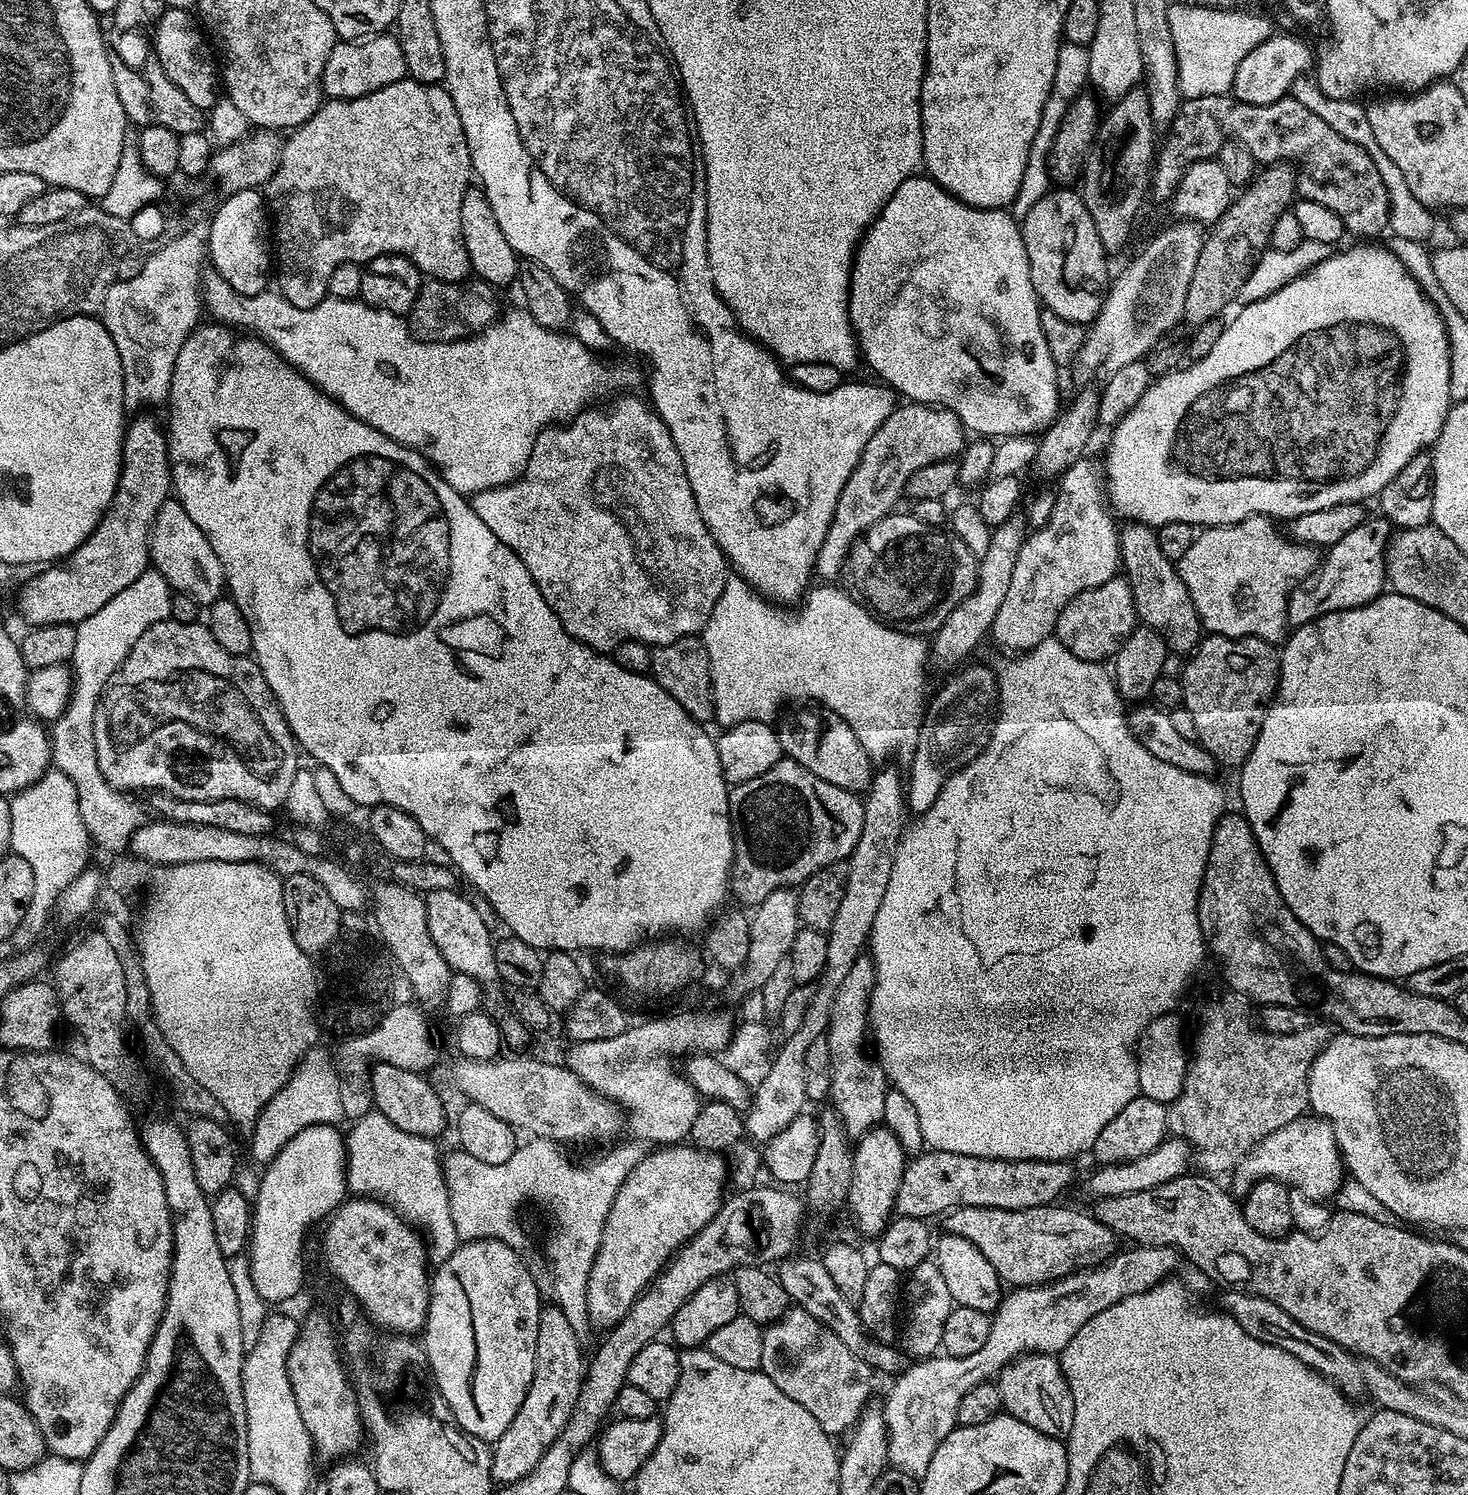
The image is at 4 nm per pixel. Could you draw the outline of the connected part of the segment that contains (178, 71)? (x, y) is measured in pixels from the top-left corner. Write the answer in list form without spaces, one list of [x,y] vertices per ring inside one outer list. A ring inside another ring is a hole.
[[[168,8],[154,25],[154,31],[155,54],[160,59],[162,70],[166,70],[174,86],[178,86],[178,90],[182,90],[182,94],[186,94],[186,98],[190,98],[194,106],[202,110],[213,108],[218,99],[218,64],[214,56],[212,61],[212,56],[204,45],[206,36],[197,17],[187,8]]]

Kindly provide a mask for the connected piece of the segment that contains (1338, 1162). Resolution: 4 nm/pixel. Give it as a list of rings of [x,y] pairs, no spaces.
[[[1308,1114],[1282,1126],[1282,1130],[1274,1130],[1256,1143],[1256,1147],[1241,1158],[1230,1179],[1233,1184],[1231,1187],[1237,1193],[1240,1191],[1240,1194],[1247,1193],[1259,1180],[1279,1180],[1281,1184],[1288,1185],[1289,1189],[1301,1191],[1308,1199],[1324,1202],[1335,1197],[1344,1184],[1346,1165],[1331,1124],[1323,1118]]]

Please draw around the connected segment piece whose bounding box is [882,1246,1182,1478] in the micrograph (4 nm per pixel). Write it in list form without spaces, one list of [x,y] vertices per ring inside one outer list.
[[[1132,1246],[1129,1249],[1129,1252],[1121,1251],[1094,1268],[1079,1269],[1048,1284],[1036,1284],[1032,1288],[1013,1287],[1009,1291],[1012,1293],[1009,1296],[1007,1293],[996,1311],[991,1313],[990,1334],[974,1354],[933,1354],[905,1367],[891,1381],[888,1401],[882,1404],[884,1422],[888,1427],[888,1464],[914,1478],[924,1476],[930,1458],[934,1458],[934,1450],[938,1450],[941,1442],[957,1427],[958,1402],[962,1402],[966,1390],[974,1390],[974,1386],[999,1377],[1009,1362],[1025,1352],[1063,1352],[1070,1338],[1074,1338],[1074,1334],[1078,1334],[1094,1314],[1100,1314],[1122,1298],[1142,1294],[1160,1281],[1169,1279],[1175,1273],[1172,1271],[1176,1263],[1182,1260],[1175,1248]]]

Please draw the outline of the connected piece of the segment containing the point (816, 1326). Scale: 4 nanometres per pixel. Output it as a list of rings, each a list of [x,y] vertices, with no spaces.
[[[792,1306],[781,1320],[764,1328],[759,1371],[768,1375],[786,1398],[794,1398],[798,1406],[810,1410],[827,1436],[836,1438],[859,1420],[872,1392],[873,1369],[863,1355],[855,1356],[852,1351],[853,1345],[842,1342],[821,1321]]]

